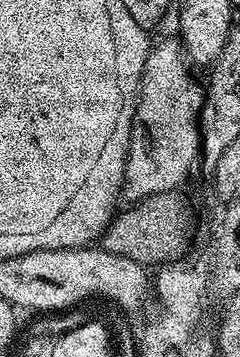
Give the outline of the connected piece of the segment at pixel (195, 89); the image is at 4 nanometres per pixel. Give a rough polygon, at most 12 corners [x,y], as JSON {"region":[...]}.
{"region":[[176,39],[154,43],[124,199],[180,189],[201,158],[203,88]]}

